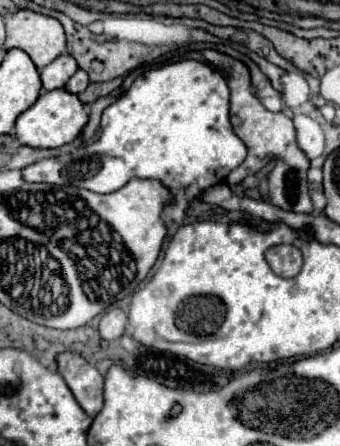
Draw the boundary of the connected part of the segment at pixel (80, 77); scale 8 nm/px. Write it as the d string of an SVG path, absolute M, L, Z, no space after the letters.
M77 71L69 81L67 81L67 85L65 85L65 89L69 91L69 93L73 93L73 95L79 95L81 91L85 91L87 89L87 85L89 85L89 75L85 73L85 71Z

